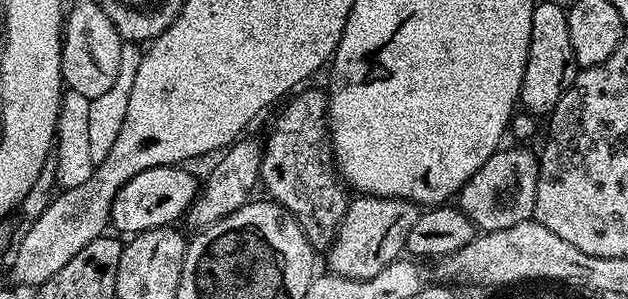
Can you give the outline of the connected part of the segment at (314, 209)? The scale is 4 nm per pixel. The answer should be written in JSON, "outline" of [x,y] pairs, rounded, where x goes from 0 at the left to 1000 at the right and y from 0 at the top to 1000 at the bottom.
{"outline":[[[479,294],[470,314],[473,324],[457,341],[460,351],[439,391],[427,475],[419,475],[414,605],[417,632],[420,619],[427,642],[422,649],[478,749],[498,836],[516,839],[535,803],[535,776],[554,702],[557,645],[538,589],[537,555],[530,548],[532,515],[519,468],[522,328],[518,301],[490,294]]]}

